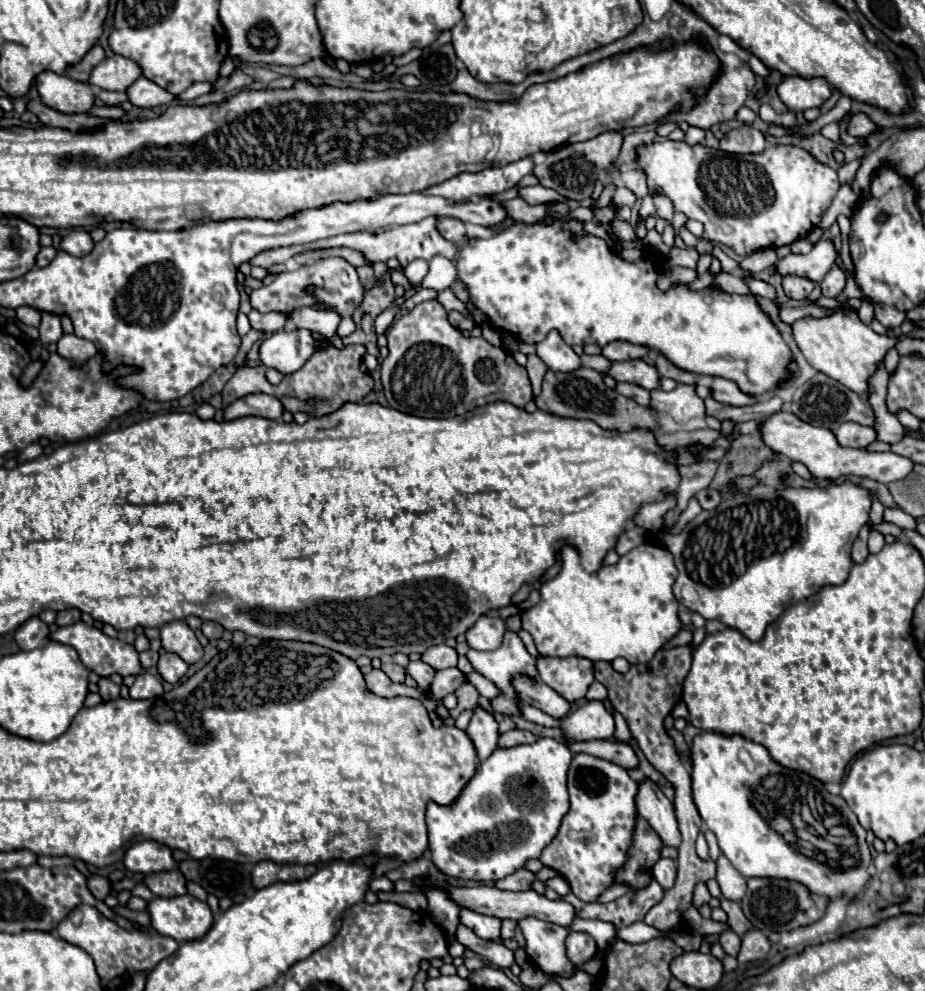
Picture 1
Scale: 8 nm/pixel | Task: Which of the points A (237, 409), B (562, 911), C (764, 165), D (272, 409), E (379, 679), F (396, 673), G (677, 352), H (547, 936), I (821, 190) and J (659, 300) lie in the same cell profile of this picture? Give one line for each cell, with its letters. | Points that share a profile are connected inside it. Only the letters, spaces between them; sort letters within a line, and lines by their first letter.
A D
B
C I
E
F
G J
H

